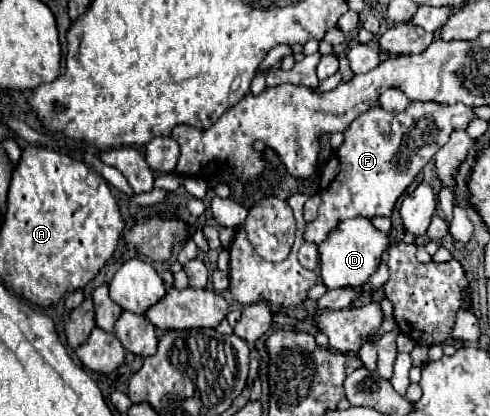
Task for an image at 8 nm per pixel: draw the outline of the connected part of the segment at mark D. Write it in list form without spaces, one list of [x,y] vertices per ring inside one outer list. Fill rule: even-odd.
[[[347,219],[345,223],[339,223],[339,229],[329,235],[325,243],[319,245],[319,263],[321,263],[321,281],[327,289],[343,289],[353,287],[357,291],[363,289],[363,285],[369,281],[369,277],[377,271],[381,253],[393,243],[393,237],[385,237],[379,233],[369,219]]]

